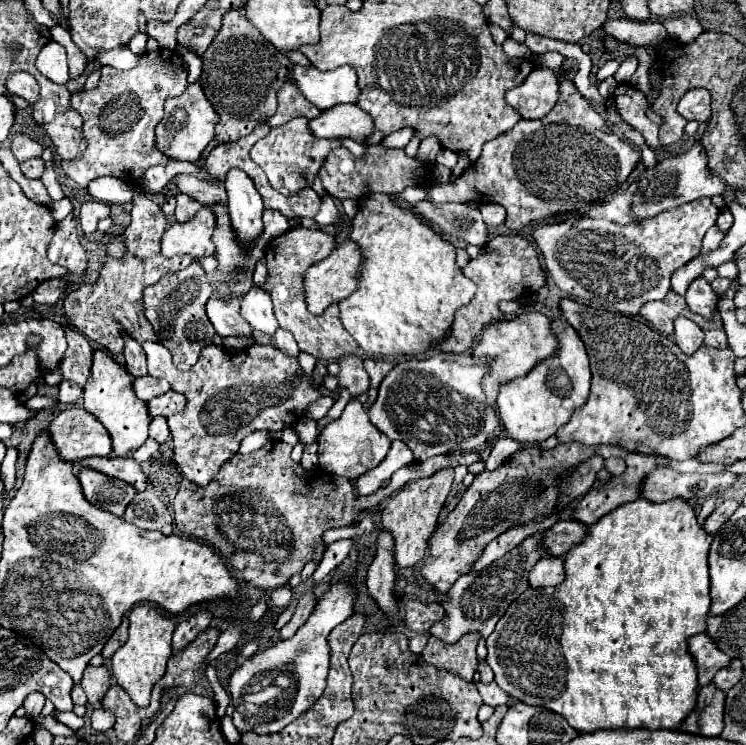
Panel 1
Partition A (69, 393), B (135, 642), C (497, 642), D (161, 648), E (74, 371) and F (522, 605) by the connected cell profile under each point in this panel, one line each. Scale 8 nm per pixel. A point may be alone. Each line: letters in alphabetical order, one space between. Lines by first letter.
A
B D
C F
E

